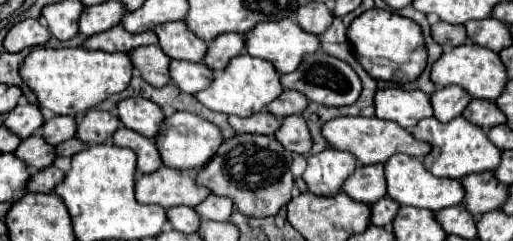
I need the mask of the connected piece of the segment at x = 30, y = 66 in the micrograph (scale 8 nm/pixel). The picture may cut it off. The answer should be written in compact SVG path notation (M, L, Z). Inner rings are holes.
M85 47L33 49L21 63L21 77L37 93L39 105L57 115L79 115L113 93L121 93L133 75L133 65L127 53L103 53Z

